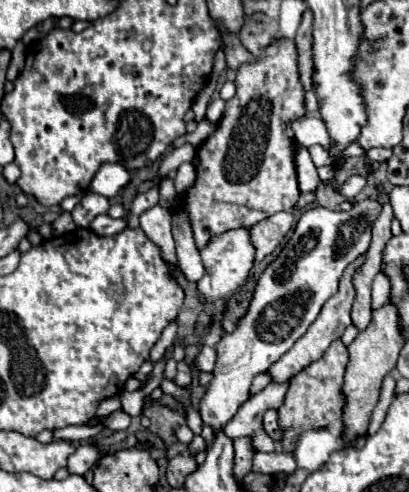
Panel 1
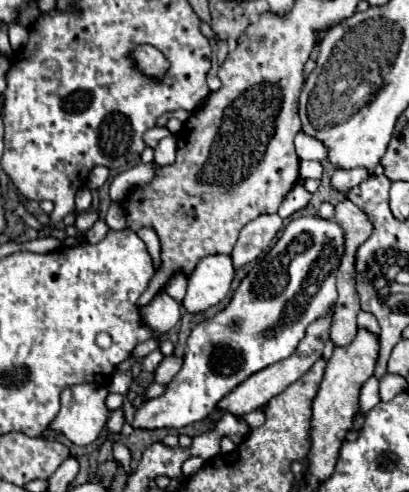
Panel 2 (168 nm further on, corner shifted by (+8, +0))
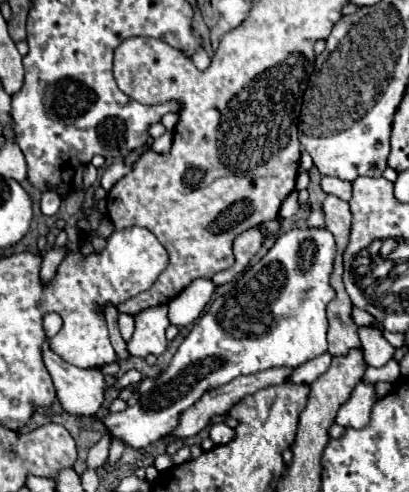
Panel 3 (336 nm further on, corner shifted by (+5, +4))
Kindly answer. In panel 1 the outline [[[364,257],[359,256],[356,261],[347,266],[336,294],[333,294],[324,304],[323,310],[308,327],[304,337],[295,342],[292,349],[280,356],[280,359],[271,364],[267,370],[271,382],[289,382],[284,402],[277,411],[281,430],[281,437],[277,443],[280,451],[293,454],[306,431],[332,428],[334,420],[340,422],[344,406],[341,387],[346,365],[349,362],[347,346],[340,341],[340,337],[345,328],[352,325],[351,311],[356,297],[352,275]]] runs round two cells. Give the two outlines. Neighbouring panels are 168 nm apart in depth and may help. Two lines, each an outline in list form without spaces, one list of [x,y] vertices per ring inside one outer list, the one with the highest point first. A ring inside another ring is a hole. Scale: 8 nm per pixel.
[[[361,255],[351,265],[347,266],[347,270],[344,271],[343,277],[341,277],[338,290],[336,294],[333,294],[326,304],[323,306],[323,310],[320,311],[316,320],[308,327],[307,333],[304,337],[301,337],[299,341],[294,343],[291,350],[285,352],[280,356],[279,360],[276,360],[274,364],[271,364],[267,373],[271,379],[271,382],[284,383],[289,382],[291,378],[296,377],[296,374],[307,368],[308,365],[312,365],[312,362],[316,362],[323,356],[324,352],[328,350],[332,342],[339,340],[344,333],[347,326],[352,325],[351,311],[352,305],[356,297],[356,291],[353,290],[352,275],[353,271],[356,271],[358,264],[361,263],[365,256]]]
[[[340,339],[335,340],[319,360],[312,362],[312,365],[308,365],[296,374],[296,377],[291,378],[284,402],[277,411],[281,430],[281,437],[277,443],[280,451],[293,454],[306,431],[332,428],[334,420],[340,422],[344,406],[341,387],[348,362],[347,346]]]

